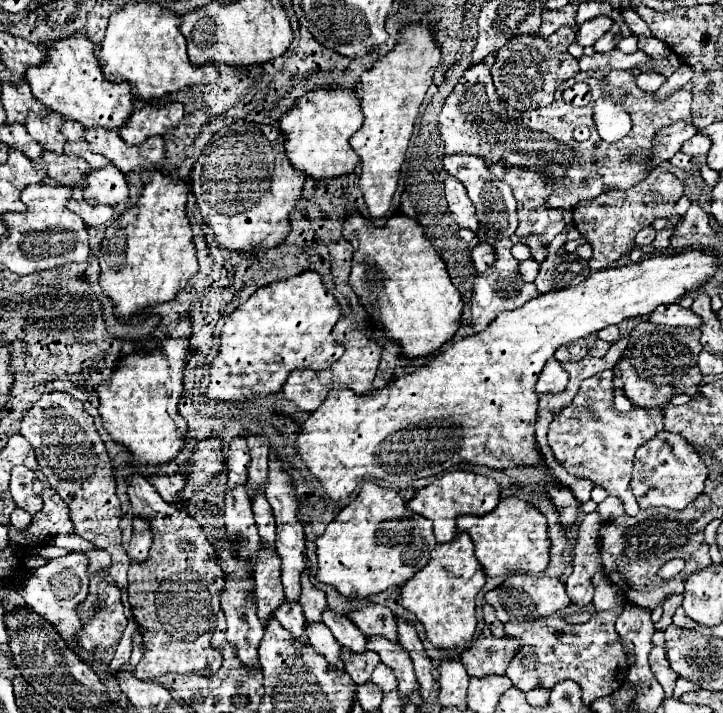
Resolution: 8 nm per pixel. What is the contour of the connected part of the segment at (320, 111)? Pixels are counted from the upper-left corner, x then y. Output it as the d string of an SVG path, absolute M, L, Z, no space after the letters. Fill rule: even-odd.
M324 86L306 92L304 96L300 96L300 100L296 100L292 110L288 110L280 120L280 128L288 136L286 152L292 166L306 172L306 176L314 180L336 178L354 172L360 158L352 150L348 140L354 132L360 130L362 120L364 118L356 90Z

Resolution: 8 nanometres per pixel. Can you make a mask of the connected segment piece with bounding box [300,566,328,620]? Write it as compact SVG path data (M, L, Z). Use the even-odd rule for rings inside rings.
M308 566L304 568L302 572L302 594L300 594L300 604L304 608L304 616L306 620L320 620L320 614L322 610L328 606L326 604L326 594L316 588L312 582L310 582L310 570Z

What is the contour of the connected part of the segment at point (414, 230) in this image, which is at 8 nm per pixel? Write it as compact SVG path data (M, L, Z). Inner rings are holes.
M348 204L342 236L354 246L350 286L358 294L366 314L382 324L406 356L432 354L454 336L460 328L462 296L450 282L446 264L424 236L424 228L414 218L394 214L384 226L376 226L354 204Z

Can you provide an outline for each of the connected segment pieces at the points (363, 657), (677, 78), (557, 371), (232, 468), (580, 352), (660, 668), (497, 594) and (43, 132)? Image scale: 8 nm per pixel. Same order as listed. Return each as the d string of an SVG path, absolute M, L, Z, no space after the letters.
M342 648L340 650L340 660L344 662L344 670L352 676L352 680L356 684L368 682L376 664L380 664L380 656L376 656L376 652L368 652L368 650L356 654L348 648Z
M680 64L680 68L654 92L654 96L658 98L658 100L666 100L672 92L676 92L676 90L680 90L680 88L684 88L684 84L686 82L690 82L690 78L692 78L692 68L688 66L688 64Z
M550 358L538 378L538 384L536 384L536 394L542 396L542 394L558 394L566 388L568 384L568 374L562 370L562 366Z
M238 434L226 450L228 488L234 488L236 484L246 484L248 466L250 466L250 452L246 446L246 438L244 438L244 434Z
M576 340L576 342L570 342L570 344L560 346L560 348L554 352L554 358L556 358L558 362L576 362L576 360L584 358L586 354L588 354L586 340Z
M654 646L650 652L650 668L652 674L656 676L656 680L662 684L666 696L672 696L672 688L674 688L674 672L666 660L666 650L660 646Z
M514 574L506 578L498 588L486 592L484 600L496 610L496 616L502 624L538 620L542 616L550 616L552 612L564 610L570 604L564 584L558 578L546 578L546 576L534 576L534 574Z
M48 110L46 116L40 114L32 114L28 112L26 116L26 130L28 134L40 142L46 150L50 152L64 152L64 136L60 132L60 124L64 122L64 118L52 110Z

